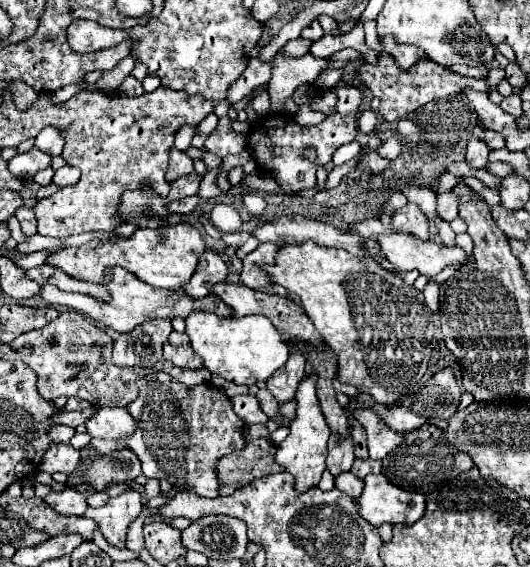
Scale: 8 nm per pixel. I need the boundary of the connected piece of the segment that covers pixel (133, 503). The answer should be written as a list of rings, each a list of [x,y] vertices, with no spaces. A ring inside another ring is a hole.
[[[129,489],[127,493],[109,499],[99,509],[89,507],[85,511],[85,517],[91,517],[101,527],[109,545],[113,545],[117,549],[125,549],[127,529],[139,517],[141,511],[143,511],[141,495],[133,489]]]

